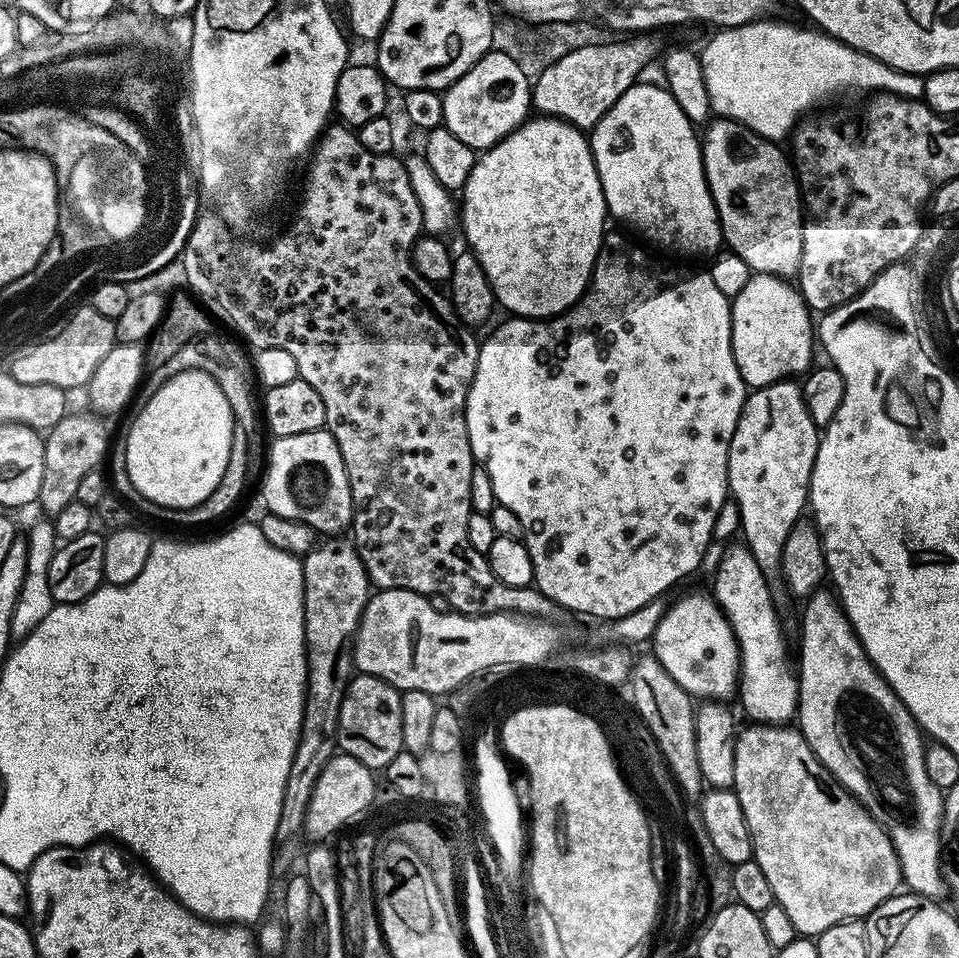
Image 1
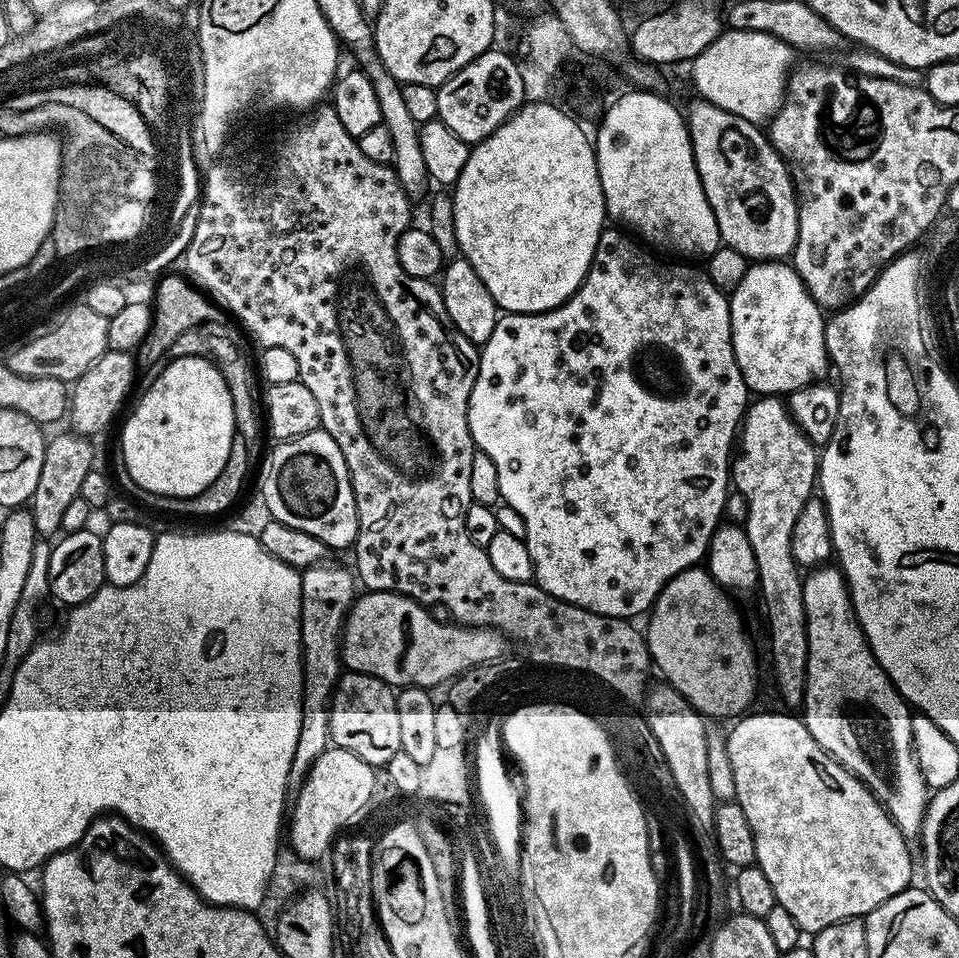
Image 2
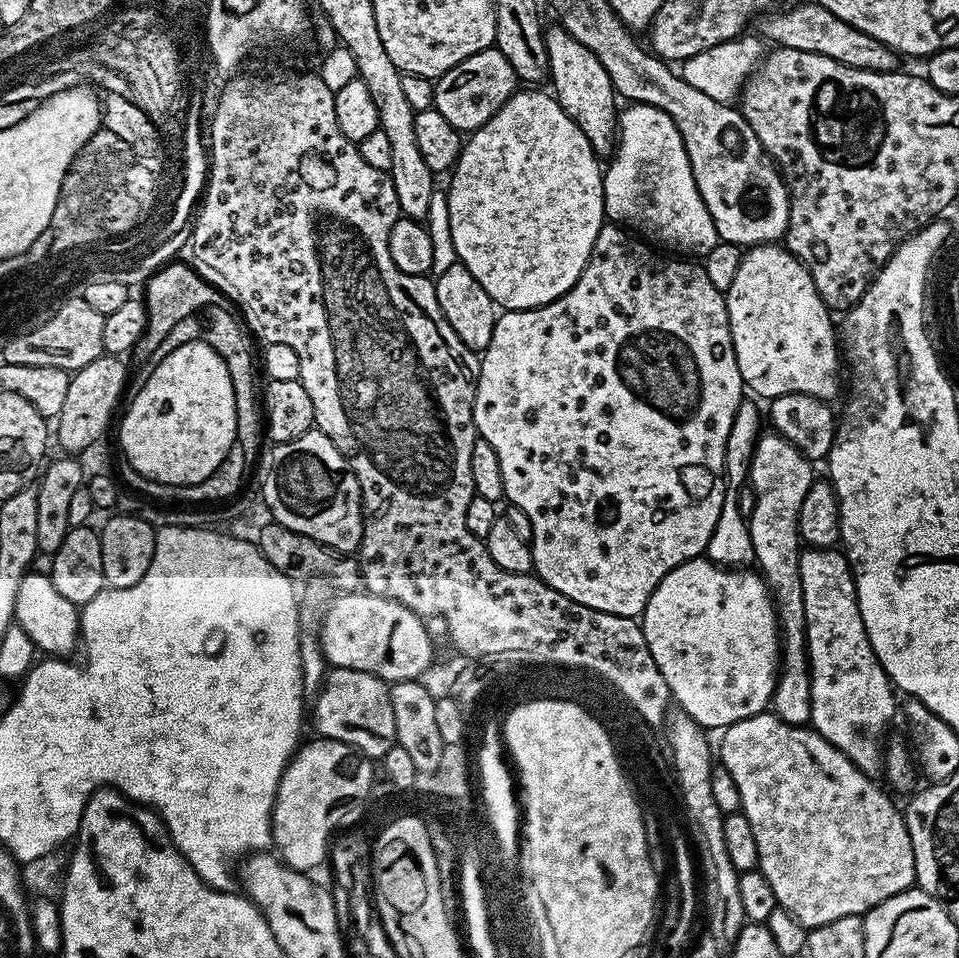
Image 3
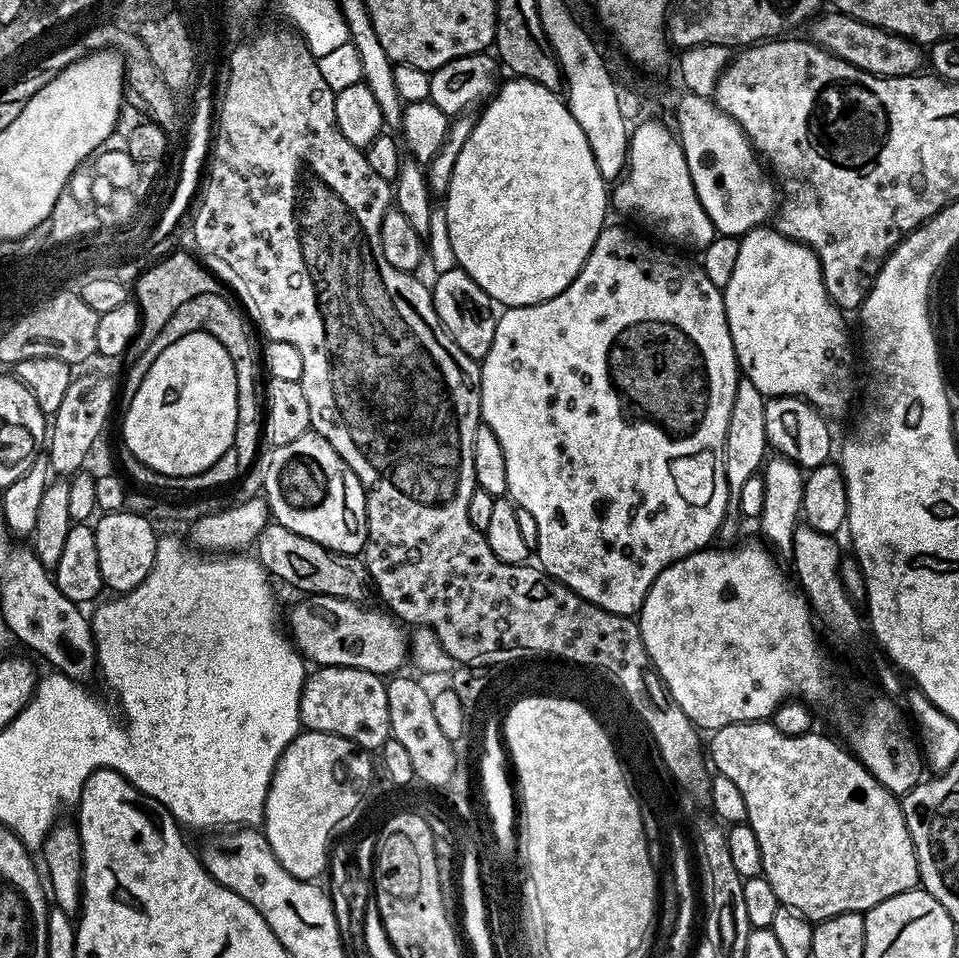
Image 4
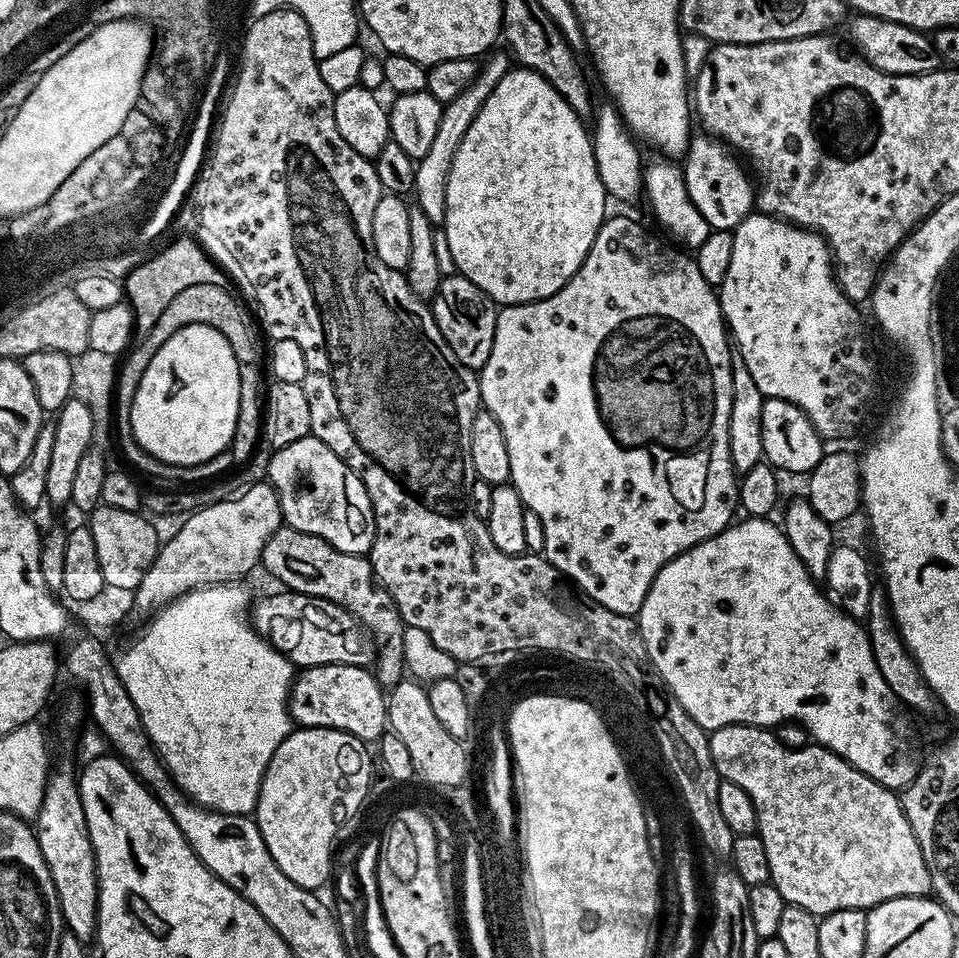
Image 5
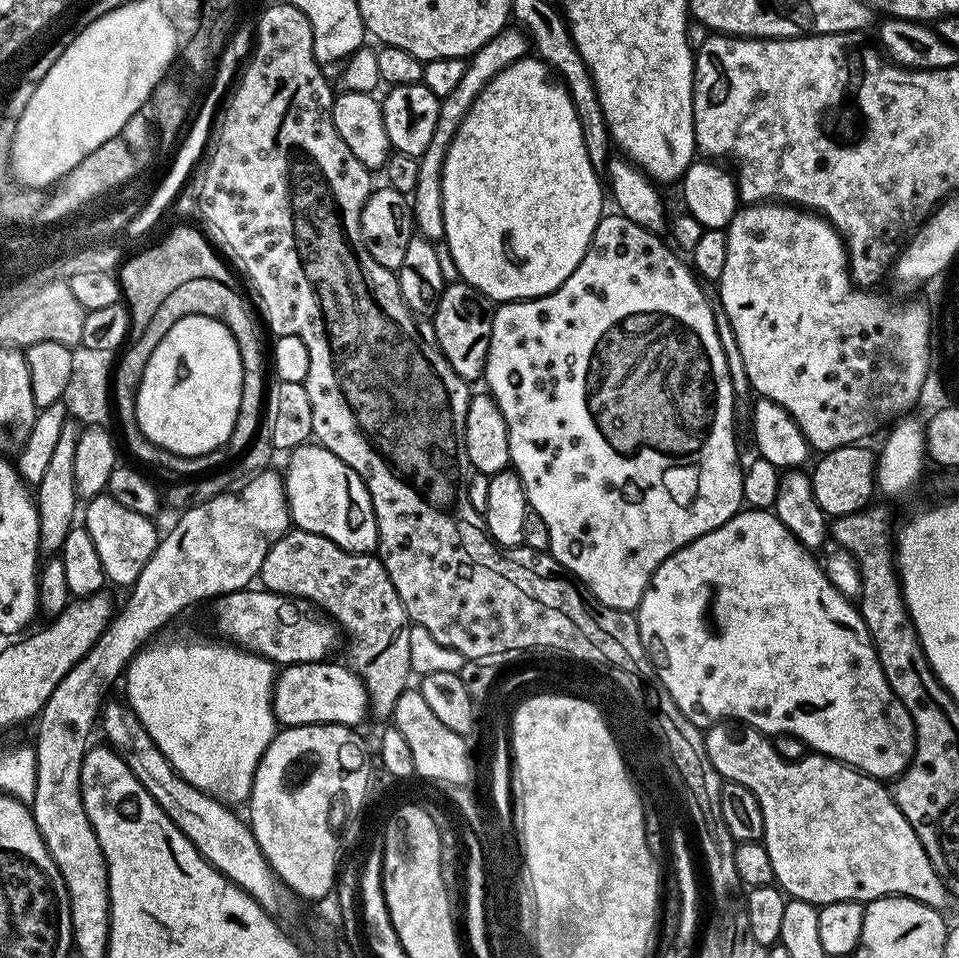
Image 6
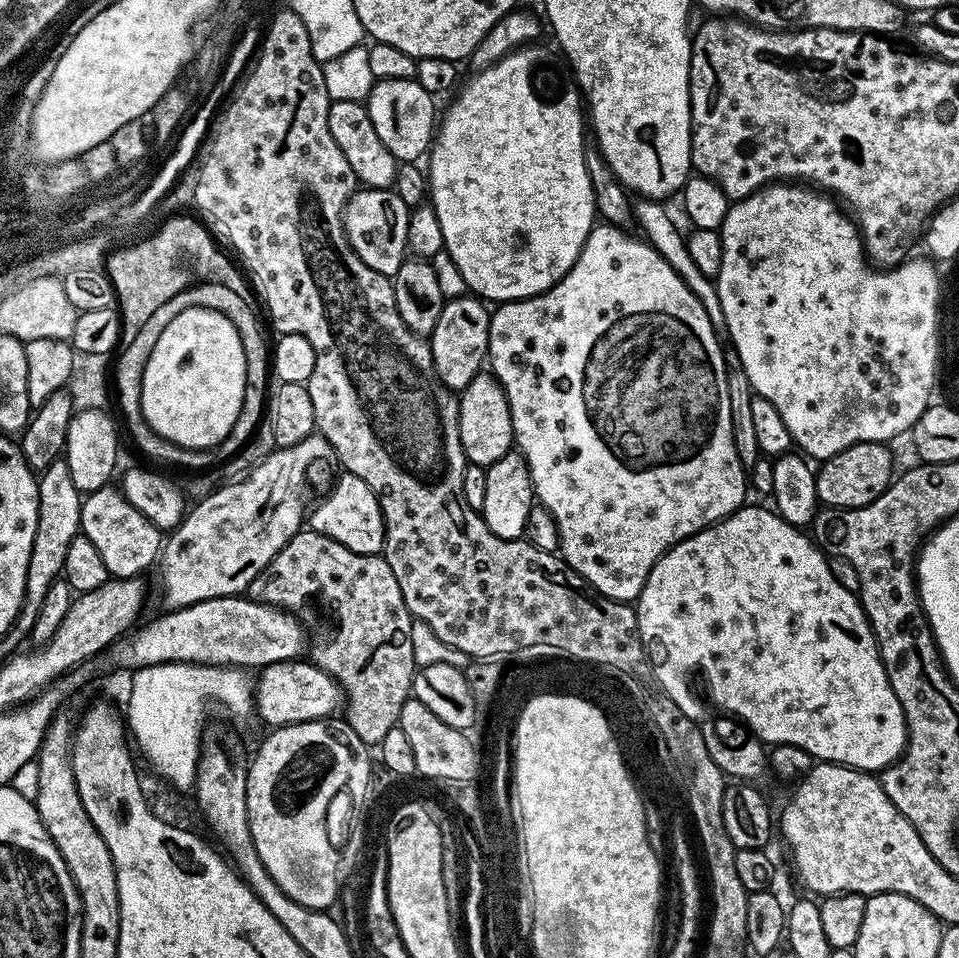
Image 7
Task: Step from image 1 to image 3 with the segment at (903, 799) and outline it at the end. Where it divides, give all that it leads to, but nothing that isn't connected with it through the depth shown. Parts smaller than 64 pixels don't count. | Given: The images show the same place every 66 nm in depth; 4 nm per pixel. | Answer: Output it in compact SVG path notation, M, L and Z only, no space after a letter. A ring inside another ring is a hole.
M805 547L800 553L798 574L802 574L802 602L806 606L808 666L812 673L811 727L822 738L826 738L826 742L830 742L841 754L847 756L861 772L873 778L879 777L884 772L886 751L884 735L887 734L892 719L898 716L898 700L896 704L897 693L894 691L894 685L870 646L870 638L862 622L862 610L858 606L856 583L852 577L852 569L848 566L848 557L839 547Z

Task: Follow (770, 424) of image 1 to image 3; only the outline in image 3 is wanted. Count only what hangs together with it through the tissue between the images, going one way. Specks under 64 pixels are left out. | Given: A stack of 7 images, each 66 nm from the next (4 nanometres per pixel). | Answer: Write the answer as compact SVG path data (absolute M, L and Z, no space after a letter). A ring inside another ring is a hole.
M768 430L761 435L752 461L748 464L748 484L753 492L754 508L747 517L750 530L750 542L754 542L754 564L768 591L772 593L772 602L776 605L776 620L780 624L780 663L776 673L776 686L770 701L773 715L788 725L805 727L812 717L810 702L810 686L812 673L808 666L808 639L806 638L806 606L802 602L802 574L798 574L802 541L798 530L798 510L802 510L802 498L806 498L806 490L810 490L814 479L813 461L802 455L786 438L779 436L775 430Z

